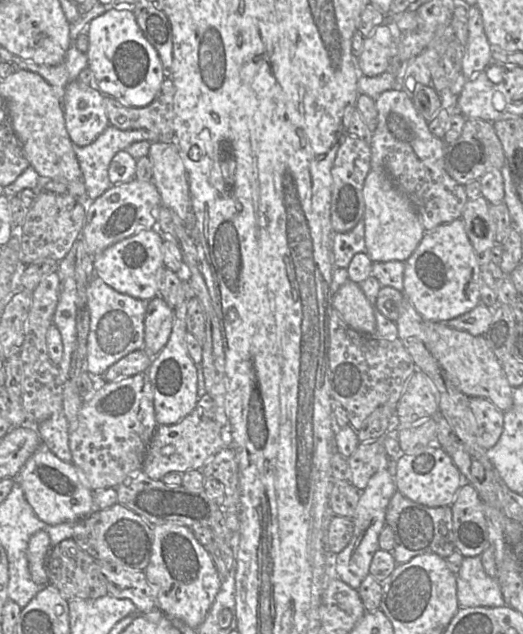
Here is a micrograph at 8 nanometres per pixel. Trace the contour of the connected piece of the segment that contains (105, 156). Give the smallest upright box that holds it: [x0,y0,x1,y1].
[73,124,158,203]

